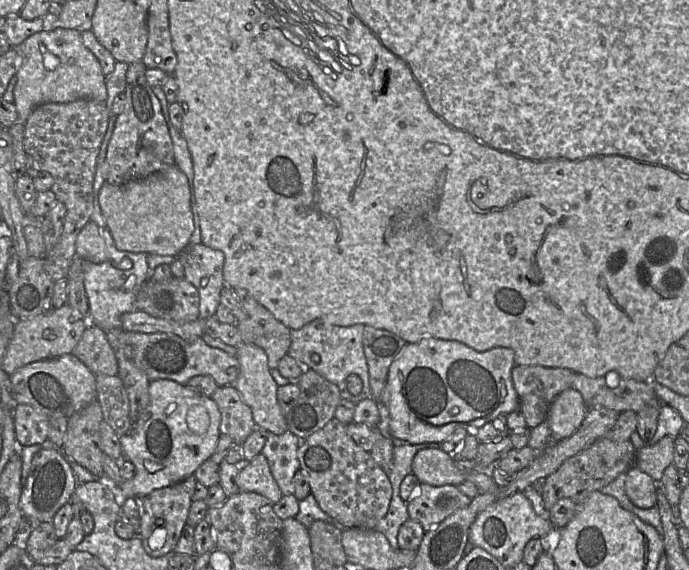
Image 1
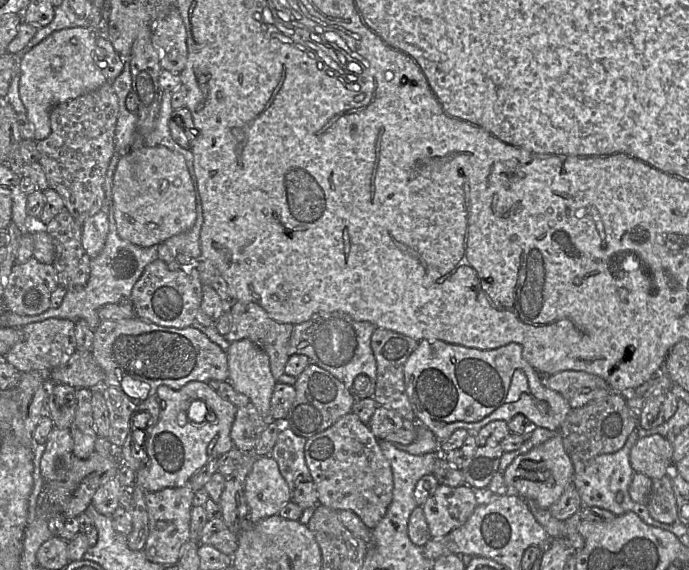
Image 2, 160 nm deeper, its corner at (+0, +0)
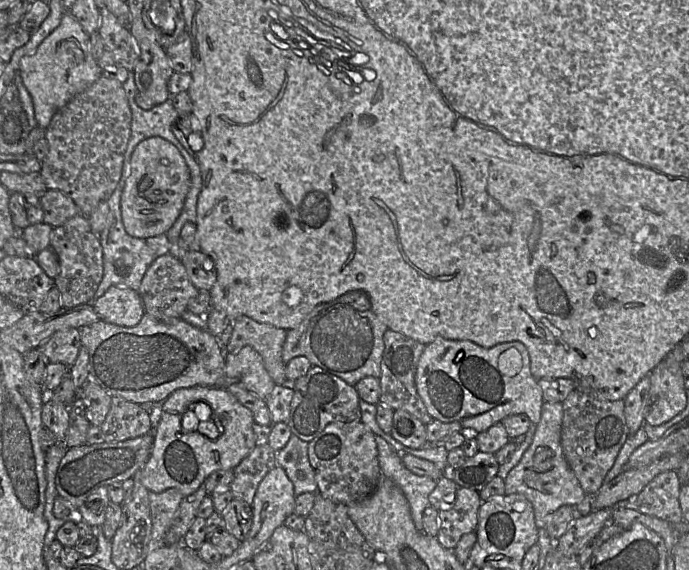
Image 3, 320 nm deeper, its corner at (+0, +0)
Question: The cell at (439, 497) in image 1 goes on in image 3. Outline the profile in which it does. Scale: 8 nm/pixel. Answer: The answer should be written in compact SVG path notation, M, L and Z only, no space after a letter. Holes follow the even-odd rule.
M458 487L452 507L439 510L439 530L436 537L444 548L454 550L464 534L476 530L481 504L479 492Z

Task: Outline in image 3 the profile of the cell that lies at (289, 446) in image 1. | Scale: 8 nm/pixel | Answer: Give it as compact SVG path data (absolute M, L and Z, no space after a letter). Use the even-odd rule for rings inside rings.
M292 434L287 444L276 451L276 461L292 481L296 496L306 492L318 493L307 442Z

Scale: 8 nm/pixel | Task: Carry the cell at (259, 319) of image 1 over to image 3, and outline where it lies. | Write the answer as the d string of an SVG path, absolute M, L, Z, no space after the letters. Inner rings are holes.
M248 316L233 321L233 333L225 347L227 353L237 353L244 346L253 347L262 357L266 370L275 384L287 379L286 364L282 360L287 330L267 323L260 323Z

